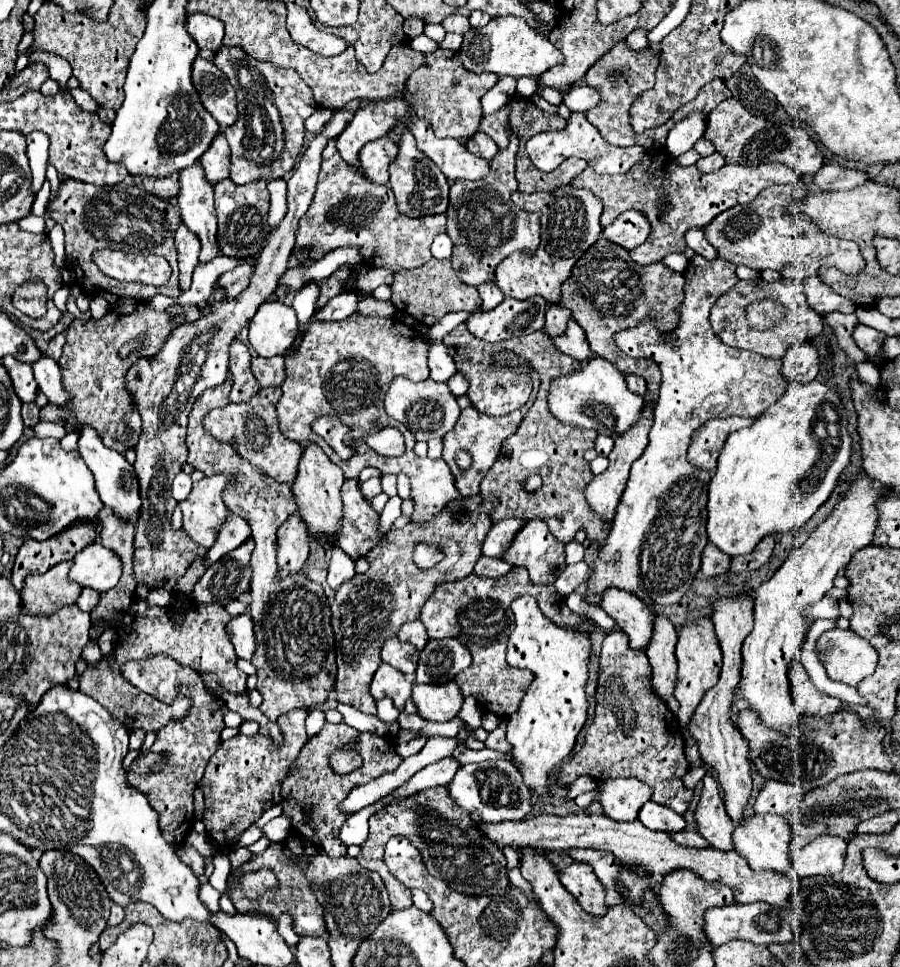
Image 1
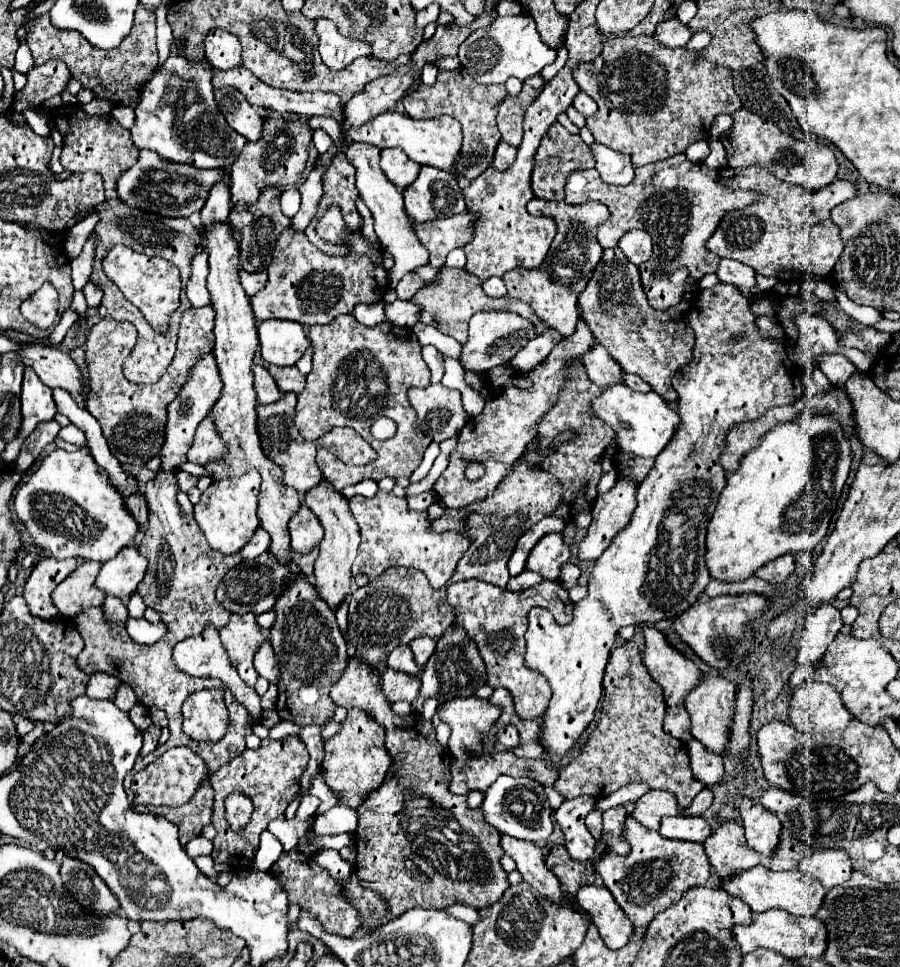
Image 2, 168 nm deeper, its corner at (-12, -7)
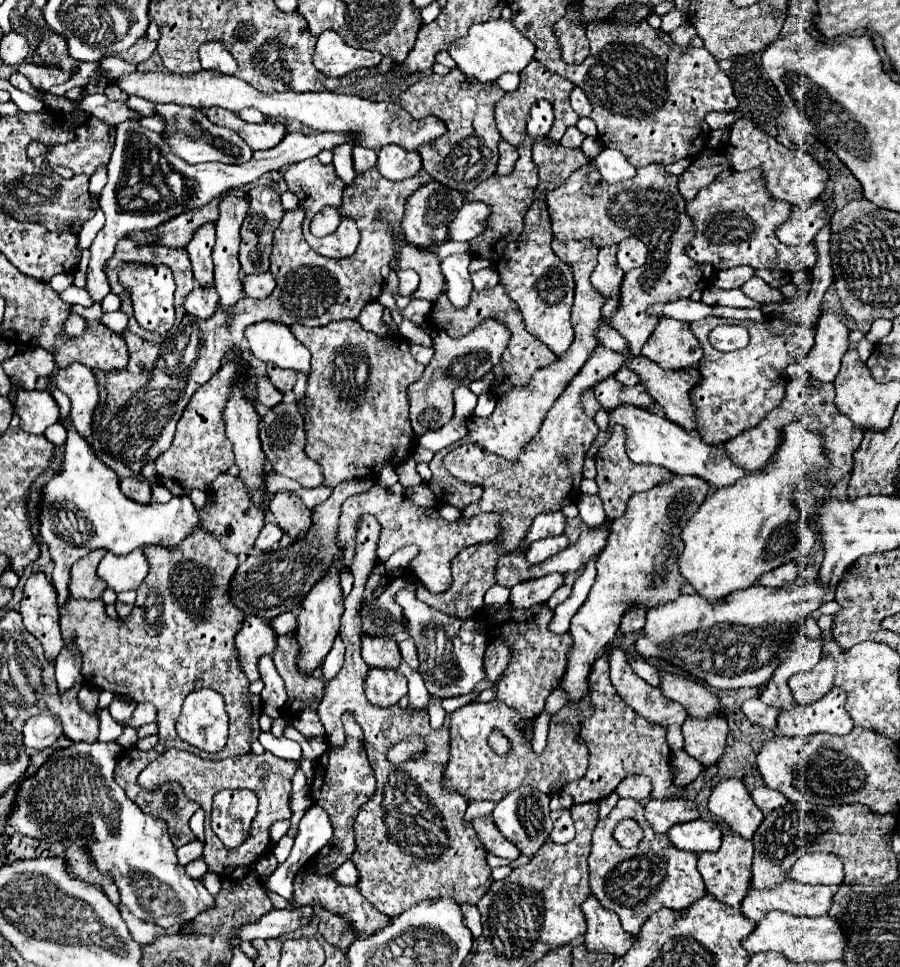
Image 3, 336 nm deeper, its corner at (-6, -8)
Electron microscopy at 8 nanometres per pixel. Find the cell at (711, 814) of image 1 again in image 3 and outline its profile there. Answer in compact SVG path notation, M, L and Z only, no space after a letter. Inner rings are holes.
M736 833L722 835L722 845L718 851L704 851L698 855L698 871L706 883L706 891L720 899L722 903L730 907L738 907L740 899L744 899L750 883L750 865L754 857L754 847L752 841L742 839Z

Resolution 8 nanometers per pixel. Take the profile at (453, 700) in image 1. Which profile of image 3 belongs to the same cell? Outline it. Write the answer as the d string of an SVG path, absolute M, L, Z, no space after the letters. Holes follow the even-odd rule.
M500 701L488 703L468 703L454 713L450 713L450 761L444 769L444 789L456 791L464 795L468 801L488 799L496 801L500 795L514 791L520 785L530 785L542 793L558 793L564 783L576 781L586 773L588 767L588 749L584 741L574 733L574 729L566 723L550 723L548 747L542 755L532 757L530 743L526 743L520 735L522 717L516 715L510 707L504 707ZM492 729L500 729L506 733L514 745L514 751L508 755L496 755L488 745L488 733Z

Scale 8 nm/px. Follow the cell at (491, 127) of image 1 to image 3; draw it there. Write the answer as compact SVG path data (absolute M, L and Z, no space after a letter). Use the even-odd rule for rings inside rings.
M532 61L532 63L522 71L520 79L522 79L522 81L520 81L520 87L518 87L516 91L512 91L512 93L506 93L506 95L496 103L496 107L494 107L494 119L496 119L496 127L498 127L500 135L502 135L502 139L508 141L510 145L518 147L518 145L524 141L526 115L528 115L532 103L538 101L538 99L548 99L550 103L554 103L554 111L556 111L556 121L554 121L552 131L548 133L548 137L554 139L554 141L560 141L562 135L564 135L564 131L566 131L568 127L576 125L576 121L580 119L580 117L572 111L572 107L570 107L570 89L574 89L574 85L572 85L568 79L550 73L540 61Z

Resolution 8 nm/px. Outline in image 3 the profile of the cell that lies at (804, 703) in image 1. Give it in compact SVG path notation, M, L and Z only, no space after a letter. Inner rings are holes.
M834 687L810 705L794 703L792 709L778 715L778 733L788 737L804 737L812 733L846 735L854 723L844 709L844 689Z

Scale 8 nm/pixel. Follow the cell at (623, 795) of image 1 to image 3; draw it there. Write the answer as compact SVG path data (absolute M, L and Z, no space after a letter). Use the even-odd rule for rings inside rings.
M650 799L644 805L644 817L656 833L666 833L676 823L698 819L698 805L690 799Z

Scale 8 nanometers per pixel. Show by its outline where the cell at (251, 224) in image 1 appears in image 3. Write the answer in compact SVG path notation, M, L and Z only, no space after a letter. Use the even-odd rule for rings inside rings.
M252 187L250 189L250 209L248 209L248 219L244 219L240 235L242 235L242 245L240 245L240 265L244 273L266 273L270 267L270 251L272 251L272 235L284 217L284 209L280 203L280 195L270 189L270 187Z

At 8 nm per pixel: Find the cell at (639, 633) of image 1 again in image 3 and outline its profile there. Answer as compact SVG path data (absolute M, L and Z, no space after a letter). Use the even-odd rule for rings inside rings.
M662 669L658 671L658 675L660 675L660 691L664 693L664 697L684 705L684 709L690 717L704 719L712 713L724 711L720 701L700 683L694 683L682 675L672 675Z

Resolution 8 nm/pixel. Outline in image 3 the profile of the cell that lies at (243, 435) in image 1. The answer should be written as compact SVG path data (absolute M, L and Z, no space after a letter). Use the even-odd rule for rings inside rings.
M282 401L276 407L268 409L268 413L260 419L260 441L262 441L262 451L264 451L266 459L270 461L274 473L286 475L286 477L298 481L306 489L322 485L320 465L316 465L312 459L308 459L308 455L304 451L304 445L306 445L304 419L302 419L302 413L296 403Z

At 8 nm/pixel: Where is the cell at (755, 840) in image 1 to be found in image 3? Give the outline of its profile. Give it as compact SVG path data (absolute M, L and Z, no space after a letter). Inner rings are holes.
M738 779L720 781L708 799L708 809L744 839L752 839L764 821L762 811L752 803L748 789Z

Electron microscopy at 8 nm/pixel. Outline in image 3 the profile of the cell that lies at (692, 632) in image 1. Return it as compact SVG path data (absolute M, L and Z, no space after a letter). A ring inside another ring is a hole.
M710 715L706 719L688 717L684 721L684 751L702 765L714 765L726 747L728 723L724 715Z

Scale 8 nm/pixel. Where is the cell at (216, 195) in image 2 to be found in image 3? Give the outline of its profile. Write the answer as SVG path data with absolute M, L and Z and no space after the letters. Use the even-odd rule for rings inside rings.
M204 223L196 229L192 235L192 241L186 245L186 251L192 261L194 277L200 285L210 287L212 285L212 247L216 239L216 223Z

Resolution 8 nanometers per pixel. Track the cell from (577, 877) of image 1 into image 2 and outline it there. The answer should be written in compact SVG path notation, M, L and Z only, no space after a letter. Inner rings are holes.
M596 884L582 886L576 894L576 902L588 912L590 920L610 950L618 950L630 942L634 926L630 926L626 914L618 910L610 890Z

